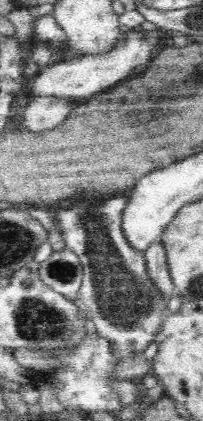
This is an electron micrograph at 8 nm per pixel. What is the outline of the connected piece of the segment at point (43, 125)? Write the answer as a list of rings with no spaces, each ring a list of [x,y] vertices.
[[[27,97],[21,100],[23,125],[29,131],[45,131],[63,123],[70,114],[71,99],[65,97]]]

